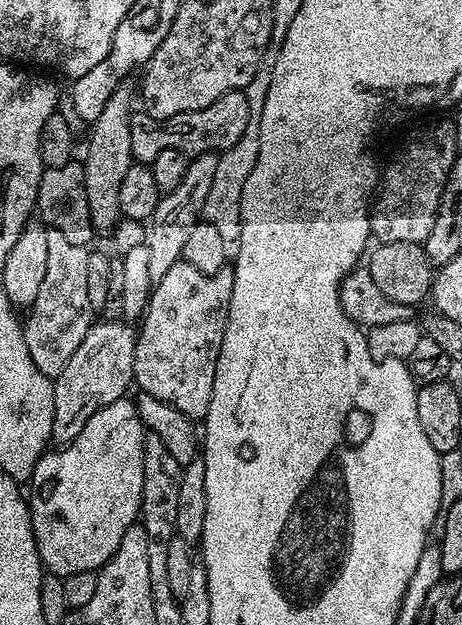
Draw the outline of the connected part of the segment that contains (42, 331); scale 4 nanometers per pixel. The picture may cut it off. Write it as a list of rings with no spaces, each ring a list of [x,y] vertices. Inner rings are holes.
[[[47,227],[48,262],[44,272],[44,282],[36,292],[36,301],[25,312],[22,332],[24,345],[40,369],[40,373],[55,377],[60,374],[76,352],[84,335],[92,324],[92,312],[88,301],[88,257],[90,251],[80,245],[71,245],[56,229]]]

